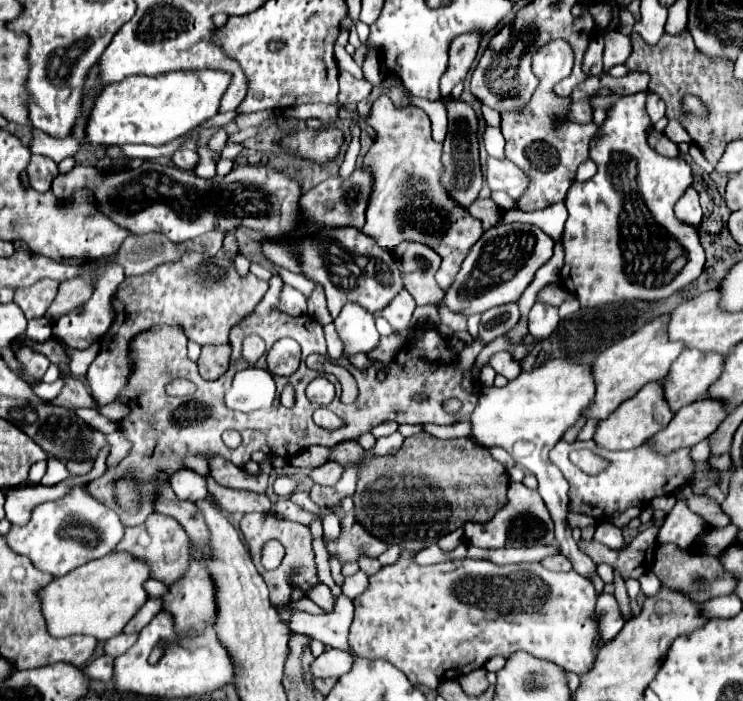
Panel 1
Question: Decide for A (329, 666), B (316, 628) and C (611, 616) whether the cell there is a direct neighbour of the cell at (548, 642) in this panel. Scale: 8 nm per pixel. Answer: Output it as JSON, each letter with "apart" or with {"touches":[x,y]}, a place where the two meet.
{"A":{"touches":[352,652]},"B":{"touches":[350,623]},"C":{"touches":[598,619]}}

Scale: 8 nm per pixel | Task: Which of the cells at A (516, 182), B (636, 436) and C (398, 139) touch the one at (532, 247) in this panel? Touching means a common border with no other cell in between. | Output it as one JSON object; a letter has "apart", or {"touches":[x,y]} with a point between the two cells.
{"A":"apart","B":"apart","C":{"touches":[463,260]}}

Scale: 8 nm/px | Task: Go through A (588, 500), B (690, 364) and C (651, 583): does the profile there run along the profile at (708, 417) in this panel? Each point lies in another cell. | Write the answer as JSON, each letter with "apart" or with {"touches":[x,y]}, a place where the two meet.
{"A":{"touches":[666,452]},"B":{"touches":[691,403]},"C":"apart"}

